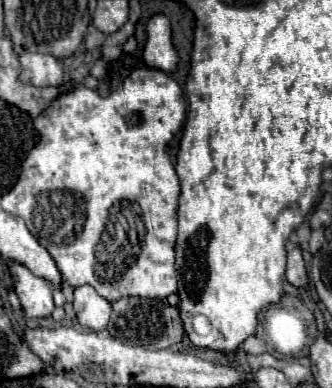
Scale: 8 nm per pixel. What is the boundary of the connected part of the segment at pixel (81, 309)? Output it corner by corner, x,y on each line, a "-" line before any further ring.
82,285
74,289
74,311
82,327
104,331
112,313
112,303
100,297
94,287

